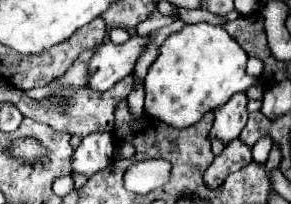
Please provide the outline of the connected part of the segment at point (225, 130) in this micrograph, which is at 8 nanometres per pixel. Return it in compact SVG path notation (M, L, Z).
M235 94L231 96L223 106L215 108L215 120L209 132L211 140L221 140L223 144L229 144L231 140L235 140L241 130L245 128L247 122L247 96L245 94Z

